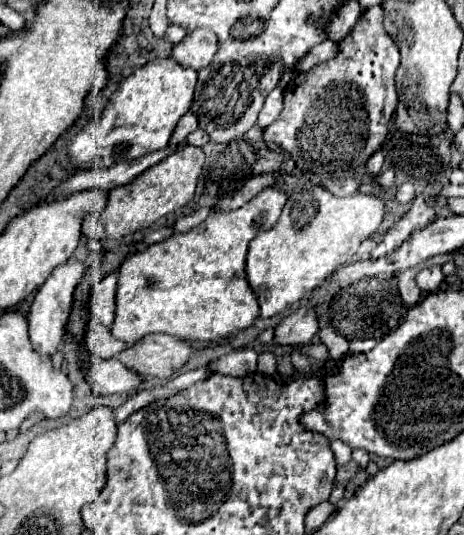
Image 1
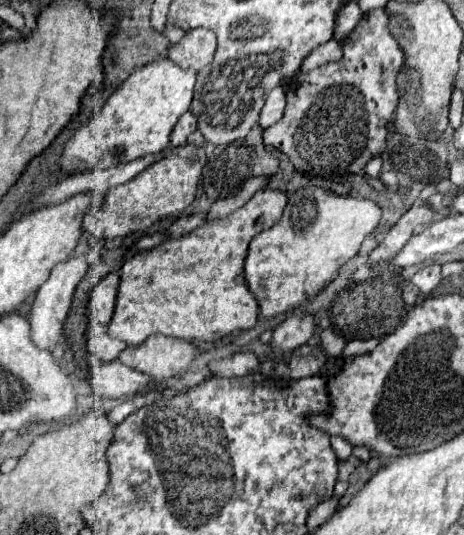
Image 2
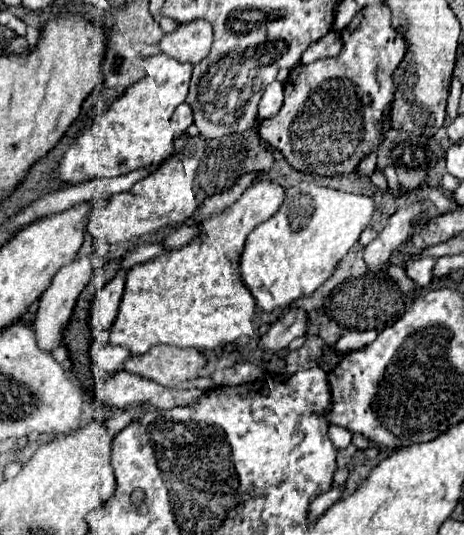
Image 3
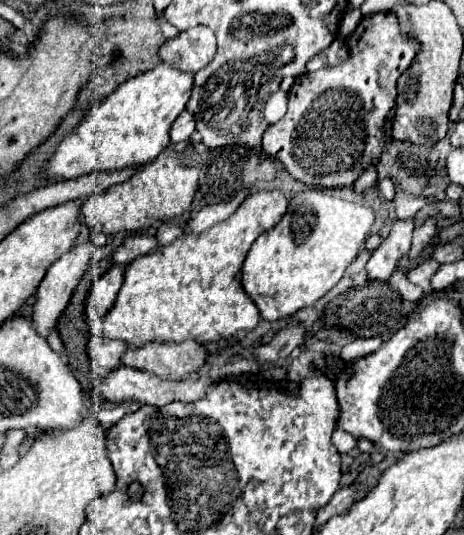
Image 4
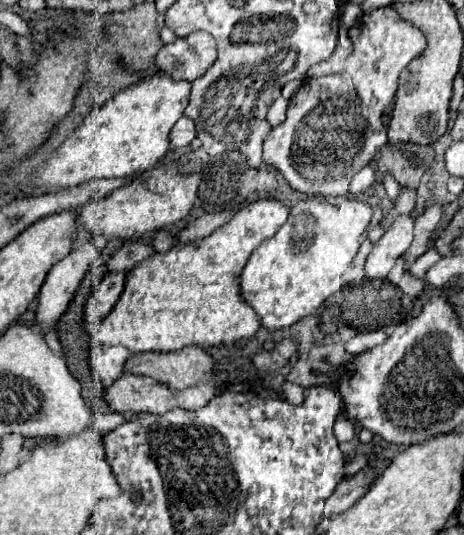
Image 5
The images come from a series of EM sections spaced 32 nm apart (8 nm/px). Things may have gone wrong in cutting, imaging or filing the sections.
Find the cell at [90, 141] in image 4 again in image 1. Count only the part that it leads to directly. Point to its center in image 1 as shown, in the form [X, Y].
[140, 117]

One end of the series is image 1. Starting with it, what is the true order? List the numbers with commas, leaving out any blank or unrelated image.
1, 2, 3, 4, 5

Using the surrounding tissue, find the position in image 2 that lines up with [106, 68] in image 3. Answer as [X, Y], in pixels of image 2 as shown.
[103, 61]

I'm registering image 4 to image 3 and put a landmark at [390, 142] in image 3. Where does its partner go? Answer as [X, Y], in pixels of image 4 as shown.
[393, 149]

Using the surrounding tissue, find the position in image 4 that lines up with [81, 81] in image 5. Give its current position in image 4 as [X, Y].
[81, 75]

